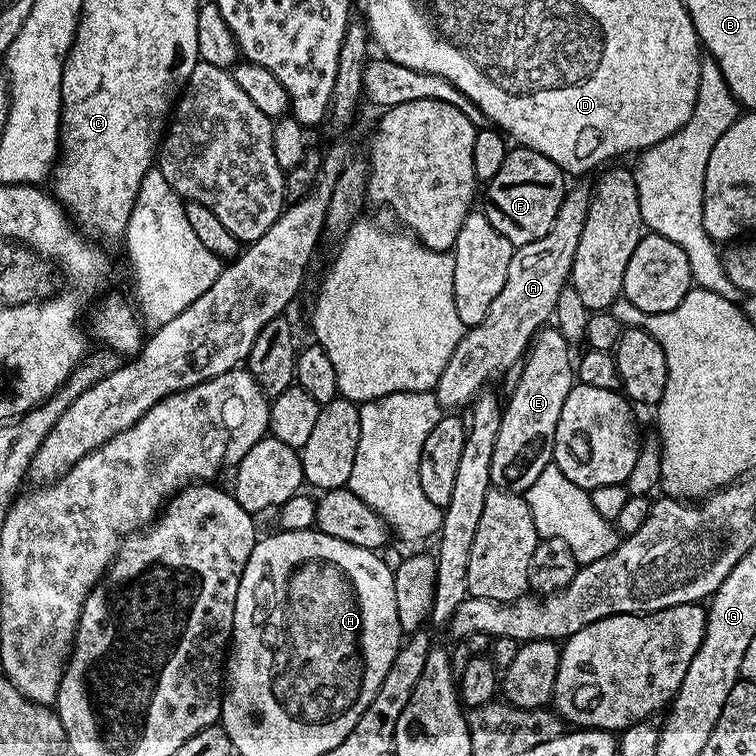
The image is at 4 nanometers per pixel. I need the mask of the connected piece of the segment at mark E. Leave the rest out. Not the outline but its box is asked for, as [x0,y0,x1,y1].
[490,326,574,493]

